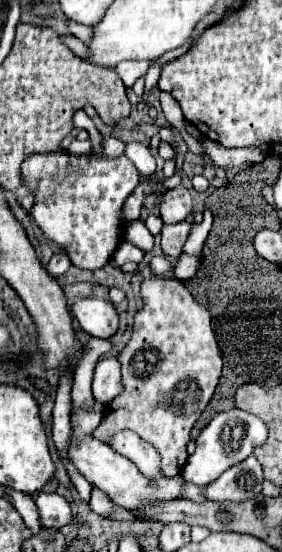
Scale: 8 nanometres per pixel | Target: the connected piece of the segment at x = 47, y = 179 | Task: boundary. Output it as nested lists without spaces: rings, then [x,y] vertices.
[[[57,150],[57,154],[33,154],[27,156],[21,164],[21,180],[35,198],[33,206],[27,210],[29,216],[51,242],[55,242],[69,254],[75,266],[85,270],[97,270],[111,260],[113,252],[123,240],[121,236],[125,234],[125,220],[121,208],[129,194],[135,190],[135,186],[141,182],[141,174],[125,154],[121,154],[119,158],[107,158],[101,154],[73,156],[67,150]]]

